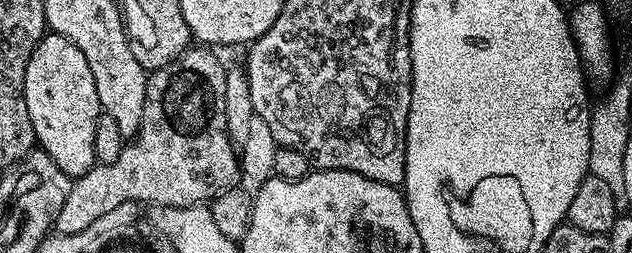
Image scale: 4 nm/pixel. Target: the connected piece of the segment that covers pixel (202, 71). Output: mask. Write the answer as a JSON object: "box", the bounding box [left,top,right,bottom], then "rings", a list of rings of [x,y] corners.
{"box":[55,45,241,234],"rings":[[[192,45],[177,59],[165,67],[155,68],[148,75],[139,129],[130,141],[125,142],[118,161],[97,163],[73,182],[66,205],[62,205],[56,218],[55,230],[59,234],[82,233],[98,217],[123,202],[136,202],[139,205],[157,203],[172,207],[207,204],[241,182],[238,151],[226,129],[226,67],[220,64],[215,53],[207,46]]]}

